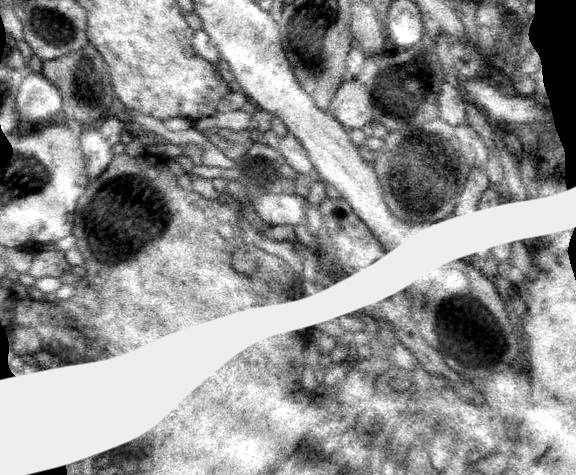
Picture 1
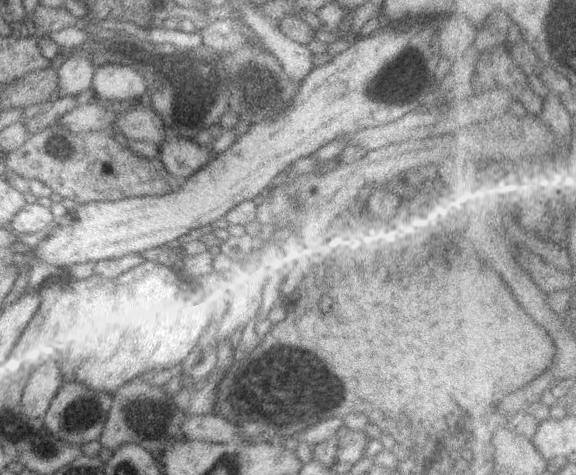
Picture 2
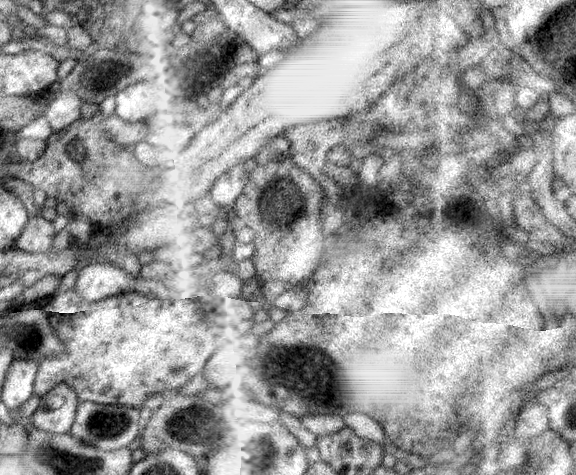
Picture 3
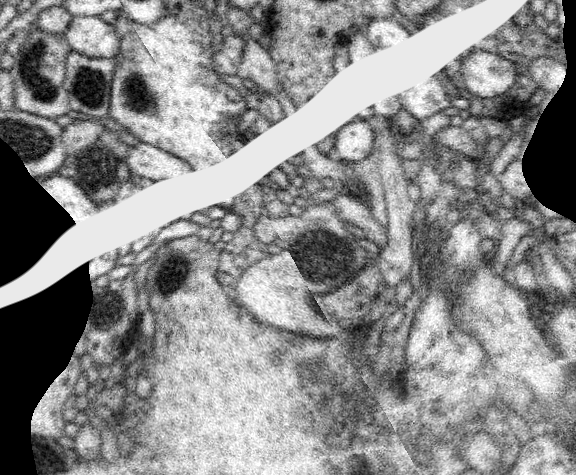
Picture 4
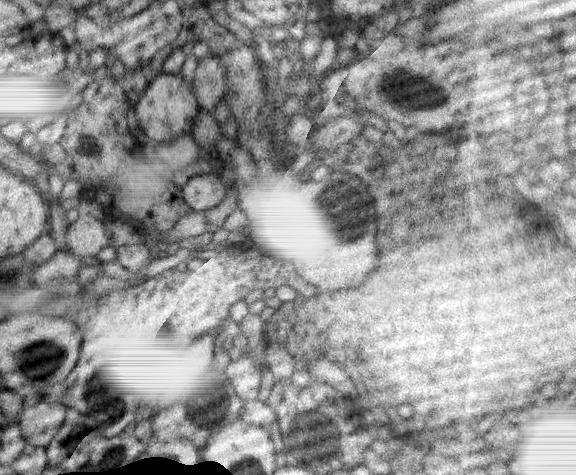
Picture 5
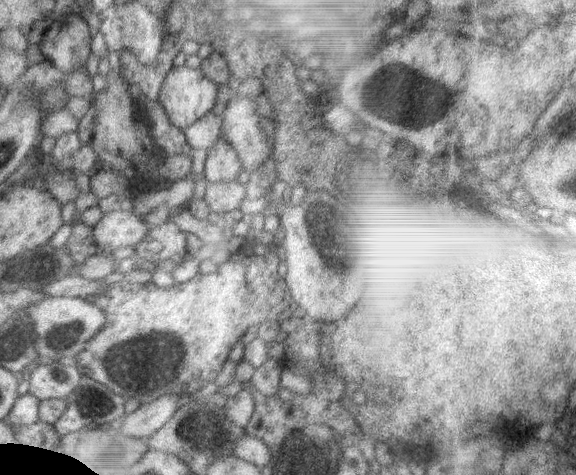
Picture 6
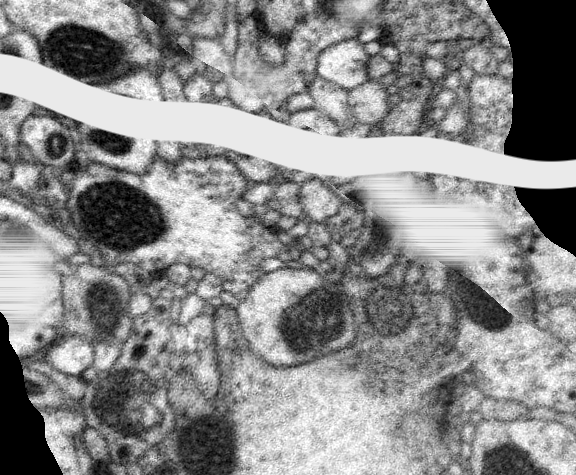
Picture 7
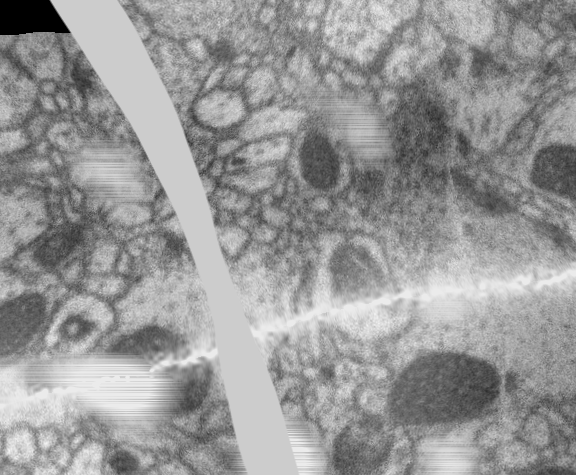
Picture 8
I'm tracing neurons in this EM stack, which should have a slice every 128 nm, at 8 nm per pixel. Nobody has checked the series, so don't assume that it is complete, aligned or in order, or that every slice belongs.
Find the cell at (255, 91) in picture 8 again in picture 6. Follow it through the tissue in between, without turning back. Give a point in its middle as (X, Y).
(239, 126)

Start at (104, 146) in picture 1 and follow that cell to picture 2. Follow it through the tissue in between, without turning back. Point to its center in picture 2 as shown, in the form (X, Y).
(207, 428)

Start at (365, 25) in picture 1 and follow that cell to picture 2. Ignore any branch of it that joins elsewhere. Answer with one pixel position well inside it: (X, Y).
(139, 124)

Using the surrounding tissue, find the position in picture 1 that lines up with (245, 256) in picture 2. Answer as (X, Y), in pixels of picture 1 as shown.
(259, 169)

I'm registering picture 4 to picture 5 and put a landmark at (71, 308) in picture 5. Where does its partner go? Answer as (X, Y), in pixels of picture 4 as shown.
(189, 14)

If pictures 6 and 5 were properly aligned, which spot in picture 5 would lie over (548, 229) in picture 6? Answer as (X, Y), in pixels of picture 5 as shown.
(562, 213)

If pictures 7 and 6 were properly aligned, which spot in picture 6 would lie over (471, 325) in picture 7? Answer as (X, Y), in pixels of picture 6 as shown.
(428, 122)

